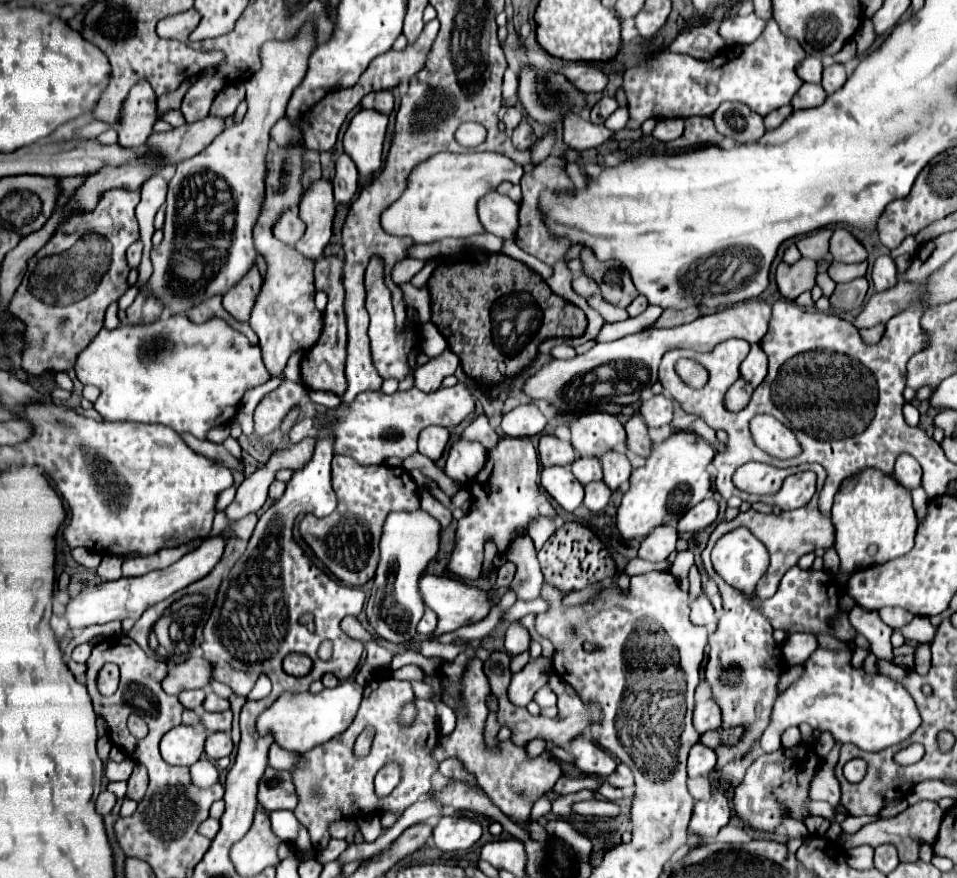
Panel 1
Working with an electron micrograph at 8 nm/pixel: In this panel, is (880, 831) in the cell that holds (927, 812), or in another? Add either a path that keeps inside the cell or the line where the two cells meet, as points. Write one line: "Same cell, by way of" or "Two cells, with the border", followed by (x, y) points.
Same cell, by way of (889, 825)

